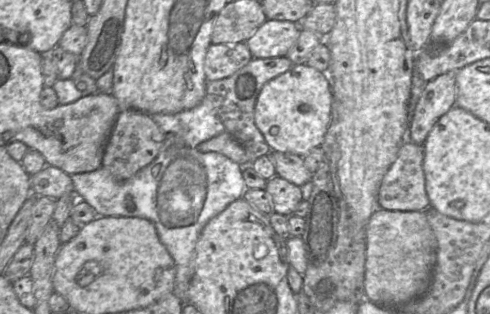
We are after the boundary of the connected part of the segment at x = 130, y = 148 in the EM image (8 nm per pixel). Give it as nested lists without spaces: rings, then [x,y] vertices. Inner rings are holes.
[[[120,110],[104,150],[102,167],[108,169],[116,181],[124,182],[155,159],[163,142],[164,134],[150,115]]]

